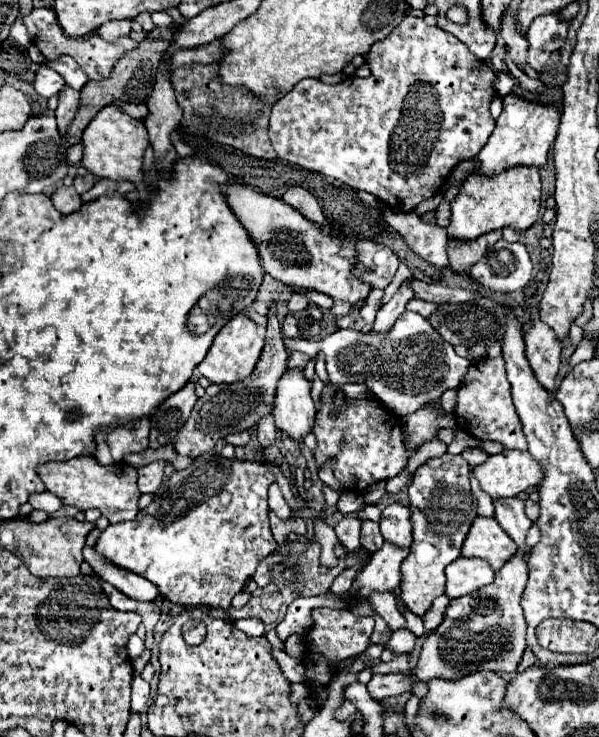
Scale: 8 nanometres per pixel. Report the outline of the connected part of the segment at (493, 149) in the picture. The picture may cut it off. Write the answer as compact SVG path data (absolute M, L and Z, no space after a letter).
M509 93L503 99L503 113L497 119L495 131L491 133L489 141L485 143L485 147L479 151L479 155L475 159L463 161L455 167L451 181L459 183L465 173L473 173L475 169L481 169L481 173L485 173L485 175L497 175L503 169L509 169L515 165L543 167L547 163L547 153L557 137L559 123L561 123L561 105L529 101L515 93Z

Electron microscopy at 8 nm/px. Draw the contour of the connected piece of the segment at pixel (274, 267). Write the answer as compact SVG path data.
M227 185L223 191L233 213L241 219L243 225L247 225L247 231L253 235L263 269L273 279L279 279L295 291L309 289L325 293L333 301L359 303L367 299L371 287L351 273L357 265L355 239L323 233L281 199L257 193L247 185Z

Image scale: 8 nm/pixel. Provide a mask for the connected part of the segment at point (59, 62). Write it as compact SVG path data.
M59 57L59 59L55 59L55 61L45 61L51 69L55 69L55 71L59 71L59 75L65 79L65 83L69 85L69 87L73 87L73 89L81 89L89 79L87 79L87 75L83 75L83 71L81 71L81 67L71 59L71 57Z

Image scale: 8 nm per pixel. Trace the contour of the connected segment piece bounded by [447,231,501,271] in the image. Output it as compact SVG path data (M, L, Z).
M491 231L487 235L479 235L479 239L461 241L461 239L449 239L449 265L455 271L467 271L471 263L477 263L483 253L493 247L501 239L501 231Z

